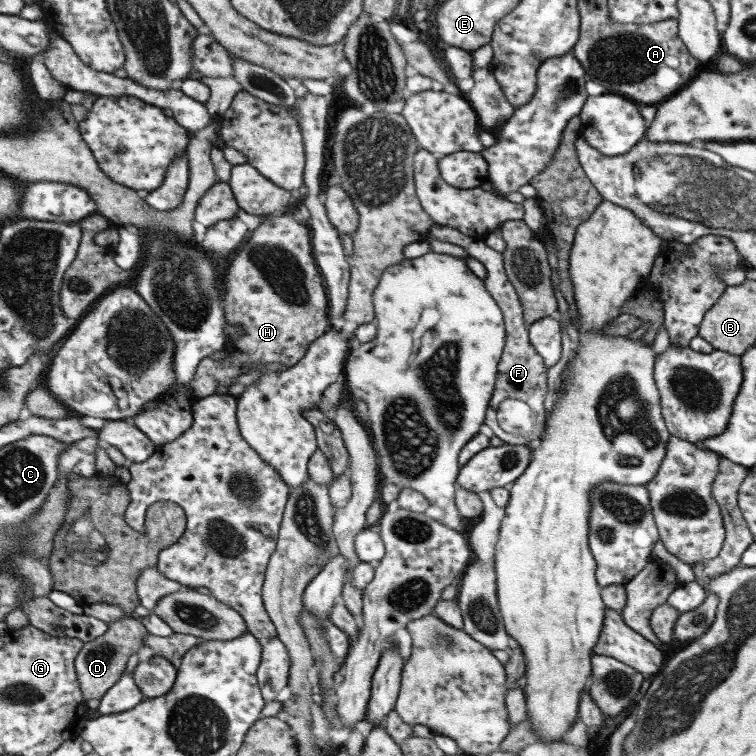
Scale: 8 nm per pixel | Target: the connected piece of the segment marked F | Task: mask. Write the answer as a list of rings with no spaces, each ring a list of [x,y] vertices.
[[[432,224],[428,231],[428,240],[439,240],[447,242],[459,247],[464,255],[476,259],[483,267],[485,267],[486,276],[482,281],[488,294],[493,298],[496,306],[499,308],[504,322],[505,340],[502,353],[500,354],[497,364],[497,378],[491,391],[489,406],[497,406],[501,400],[505,398],[513,398],[513,400],[521,400],[525,402],[533,412],[535,412],[535,434],[533,440],[537,441],[541,436],[541,432],[545,429],[545,410],[543,409],[543,396],[547,392],[547,368],[543,366],[542,358],[535,352],[533,346],[528,339],[527,324],[524,322],[517,298],[516,290],[513,285],[507,282],[507,276],[503,270],[503,260],[501,253],[495,252],[491,248],[485,246],[483,240],[475,241],[468,238],[457,230],[449,227]]]

